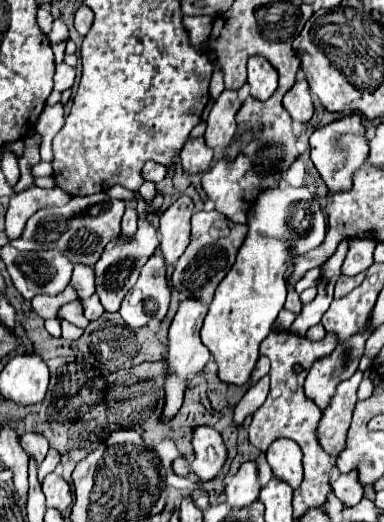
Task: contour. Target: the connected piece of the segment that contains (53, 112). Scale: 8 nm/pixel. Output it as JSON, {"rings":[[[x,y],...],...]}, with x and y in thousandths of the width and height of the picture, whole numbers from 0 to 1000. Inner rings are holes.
{"rings":[[[148,197],[138,205],[117,205],[91,247],[112,259],[112,274],[107,274],[107,308],[133,308],[138,305],[138,289],[133,289],[133,266],[143,262],[143,255],[164,243],[169,224],[164,224],[164,201]]]}

